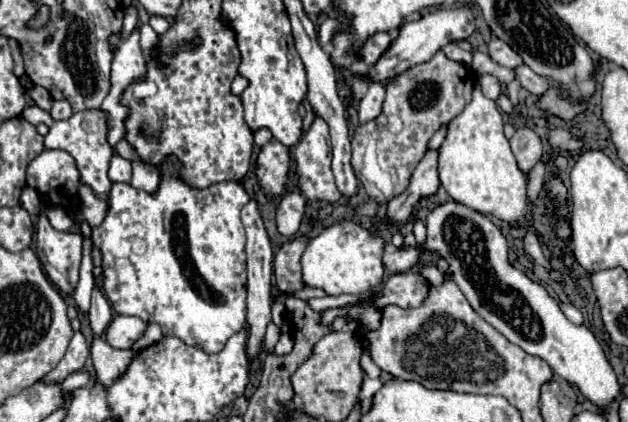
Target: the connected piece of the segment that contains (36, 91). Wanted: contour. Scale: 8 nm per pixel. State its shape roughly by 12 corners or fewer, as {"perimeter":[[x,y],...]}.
{"perimeter":[[34,85],[28,93],[36,105],[50,111],[52,97],[44,87]]}

